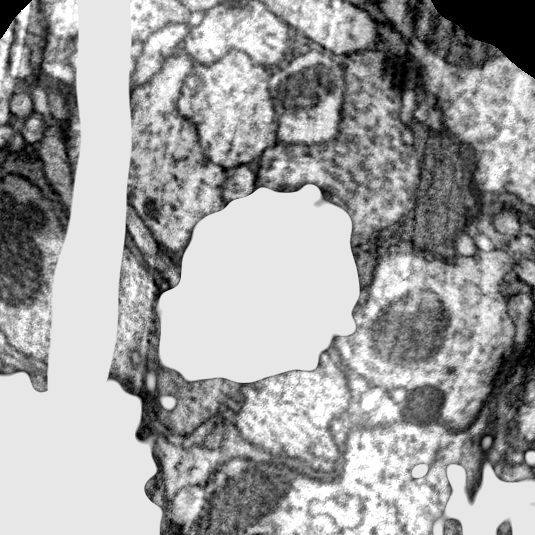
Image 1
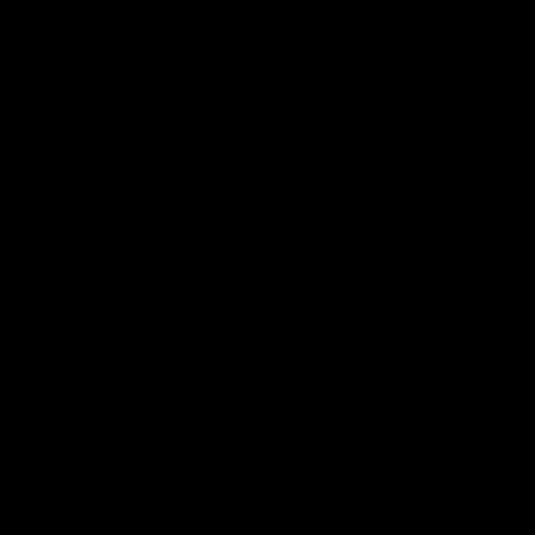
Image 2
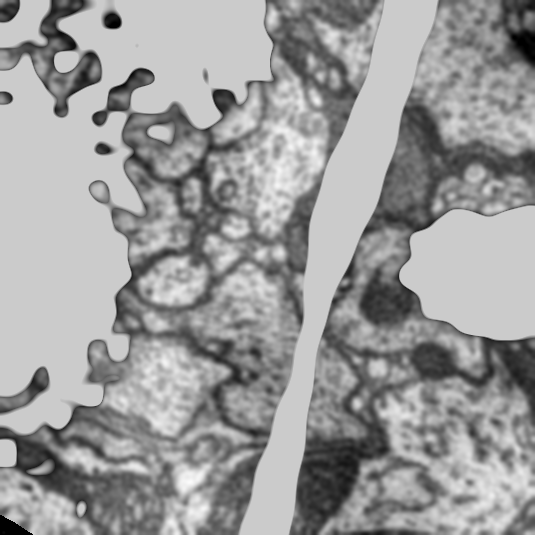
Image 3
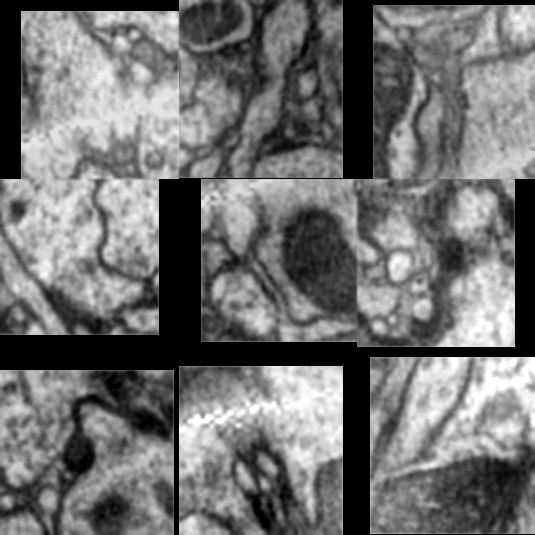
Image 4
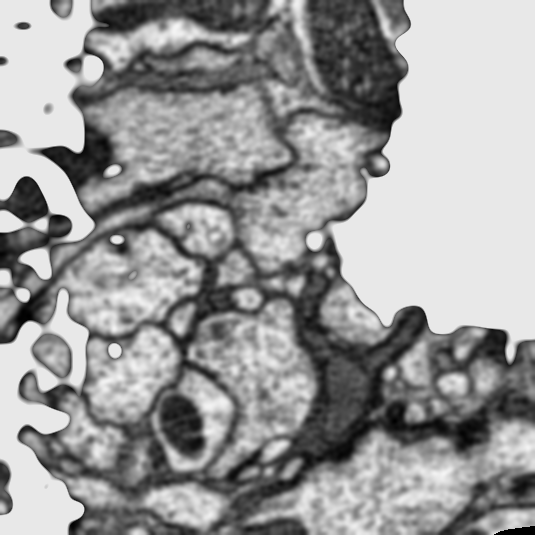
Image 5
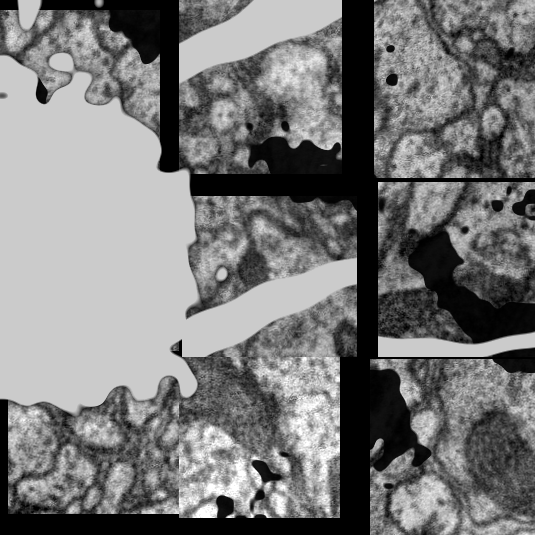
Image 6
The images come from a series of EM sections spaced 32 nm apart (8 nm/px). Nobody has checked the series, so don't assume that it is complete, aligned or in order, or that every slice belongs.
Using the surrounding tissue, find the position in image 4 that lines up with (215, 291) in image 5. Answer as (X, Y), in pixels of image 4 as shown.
(115, 156)

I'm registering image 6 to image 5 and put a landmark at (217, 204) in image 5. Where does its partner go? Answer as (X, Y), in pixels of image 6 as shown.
(395, 143)

